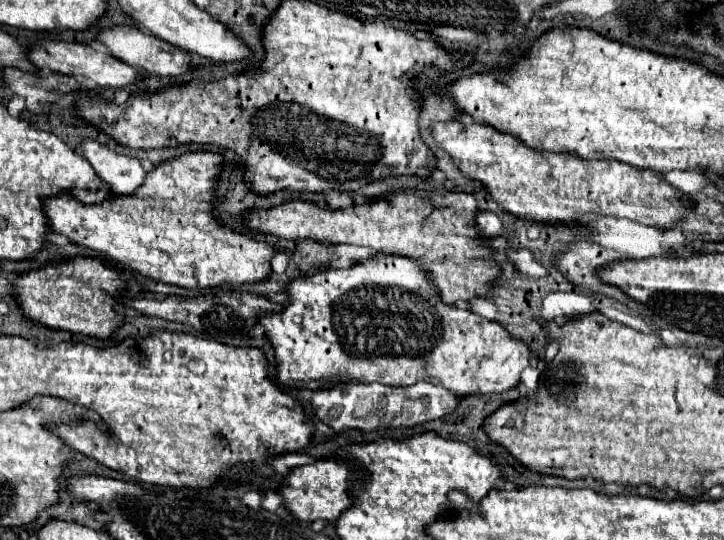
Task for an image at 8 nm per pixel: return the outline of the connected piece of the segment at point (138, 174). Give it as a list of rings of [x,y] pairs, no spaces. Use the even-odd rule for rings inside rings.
[[[82,139],[80,151],[96,175],[118,195],[134,193],[146,177],[146,171],[136,157],[120,155],[94,139]]]

